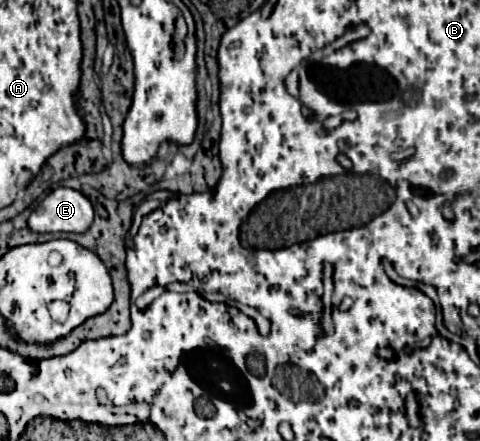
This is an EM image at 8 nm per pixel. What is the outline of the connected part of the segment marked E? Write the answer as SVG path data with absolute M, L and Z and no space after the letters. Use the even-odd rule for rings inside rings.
M72 188L52 190L30 214L28 226L34 232L86 232L94 222L90 200Z

